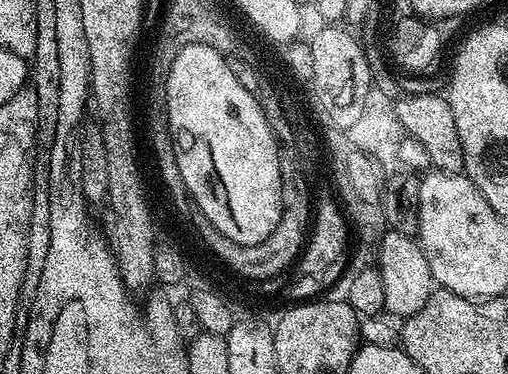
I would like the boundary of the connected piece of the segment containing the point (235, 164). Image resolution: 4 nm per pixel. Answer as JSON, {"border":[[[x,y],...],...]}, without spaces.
{"border":[[[195,44],[187,45],[178,51],[178,56],[171,61],[167,68],[168,76],[164,80],[165,108],[169,112],[170,130],[177,132],[177,145],[179,149],[179,170],[185,173],[187,190],[195,194],[195,202],[199,202],[204,212],[209,212],[210,223],[214,225],[227,238],[241,244],[257,244],[263,242],[281,218],[281,172],[278,142],[268,125],[267,118],[259,102],[239,82],[239,78],[231,70],[231,66],[215,49],[210,46]]]}

